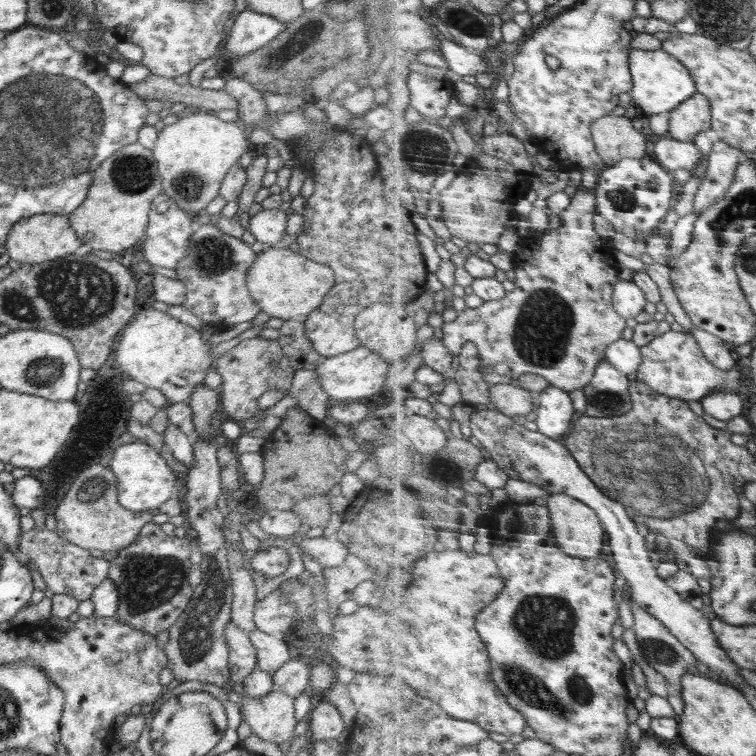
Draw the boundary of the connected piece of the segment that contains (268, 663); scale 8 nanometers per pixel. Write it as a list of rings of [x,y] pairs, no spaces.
[[[254,629],[247,635],[256,647],[257,668],[266,671],[270,676],[282,666],[282,663],[288,662],[297,654],[280,636],[258,629]]]

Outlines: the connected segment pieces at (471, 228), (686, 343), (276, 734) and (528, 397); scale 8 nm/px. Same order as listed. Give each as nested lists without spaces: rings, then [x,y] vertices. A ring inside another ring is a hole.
[[[482,153],[473,159],[468,159],[466,165],[457,172],[458,175],[442,194],[437,194],[443,206],[443,216],[446,226],[452,235],[464,241],[477,244],[496,244],[504,236],[508,222],[514,216],[514,206],[522,200],[530,189],[534,173],[523,172],[502,157]]]
[[[671,330],[641,349],[645,355],[645,361],[636,372],[638,379],[672,398],[680,398],[687,402],[695,400],[701,402],[722,388],[742,389],[743,377],[740,373],[740,365],[728,370],[716,366],[716,363],[705,355],[698,339],[694,338],[692,333]]]
[[[275,689],[262,698],[252,699],[242,695],[241,700],[243,720],[256,736],[277,745],[292,739],[298,723],[294,698]]]
[[[511,383],[493,385],[492,397],[492,403],[503,414],[514,417],[537,412],[534,406],[537,394],[522,386],[514,386]]]

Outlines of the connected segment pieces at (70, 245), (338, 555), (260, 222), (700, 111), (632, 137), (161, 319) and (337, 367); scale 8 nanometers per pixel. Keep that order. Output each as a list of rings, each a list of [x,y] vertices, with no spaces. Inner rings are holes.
[[[36,214],[16,221],[11,226],[3,245],[12,260],[35,265],[74,254],[82,244],[66,215]]]
[[[299,537],[300,546],[308,555],[312,555],[320,565],[324,567],[338,566],[346,562],[346,556],[350,554],[346,545],[332,538]]]
[[[279,208],[264,209],[252,216],[248,222],[248,230],[254,235],[256,241],[268,247],[282,247],[280,241],[287,234],[286,212]]]
[[[702,93],[695,94],[671,113],[669,135],[683,140],[693,141],[700,132],[713,128],[713,108],[710,99]]]
[[[630,114],[599,118],[593,124],[593,135],[598,152],[608,165],[614,166],[625,158],[648,156],[648,138],[634,128]]]
[[[150,308],[138,311],[136,318],[120,332],[114,344],[112,357],[115,358],[117,367],[128,378],[161,390],[169,403],[174,405],[188,402],[196,386],[204,383],[212,363],[208,352],[210,347],[212,346],[204,341],[202,333],[197,329],[181,323],[164,311]],[[170,376],[180,376],[188,384],[186,386],[172,384]]]
[[[362,346],[335,357],[326,357],[326,360],[315,368],[317,381],[334,403],[342,401],[377,403],[389,370],[390,363],[373,350]]]

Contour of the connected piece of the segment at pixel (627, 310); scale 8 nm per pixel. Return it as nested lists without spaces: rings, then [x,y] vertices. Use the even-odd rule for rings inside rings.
[[[623,280],[617,284],[613,296],[614,306],[617,307],[618,314],[624,318],[636,318],[638,314],[644,312],[648,306],[649,298],[644,289],[634,280]]]

